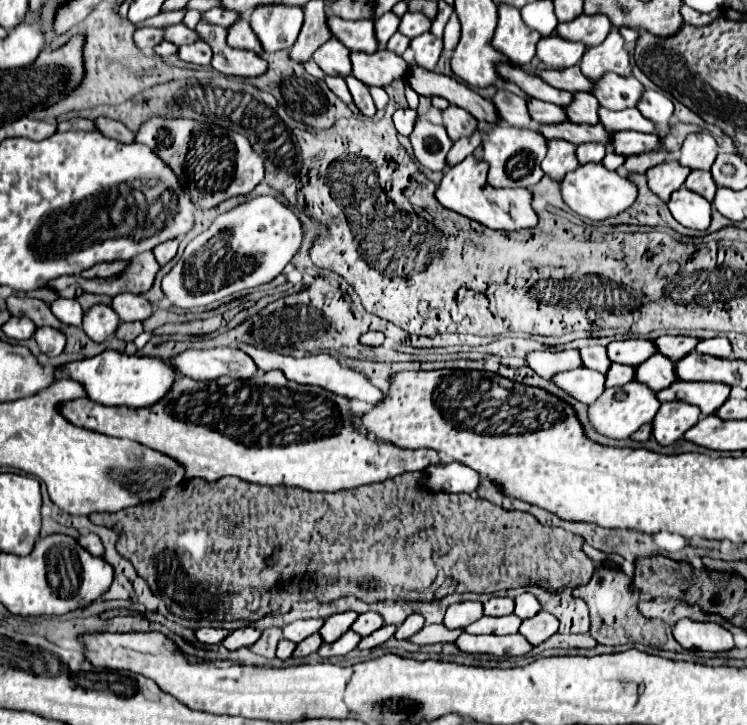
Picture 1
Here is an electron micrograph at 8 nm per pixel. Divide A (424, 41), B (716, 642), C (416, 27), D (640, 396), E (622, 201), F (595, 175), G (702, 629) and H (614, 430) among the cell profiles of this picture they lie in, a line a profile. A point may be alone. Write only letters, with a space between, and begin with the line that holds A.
A
B G
C
D H
E F

